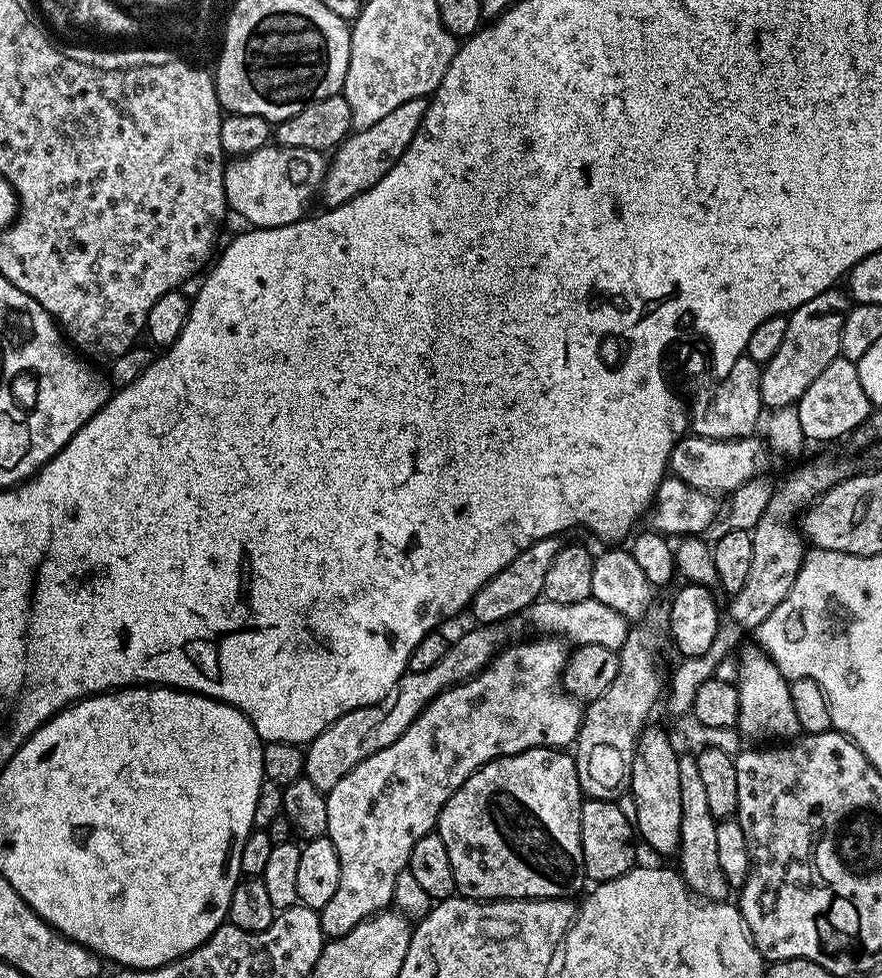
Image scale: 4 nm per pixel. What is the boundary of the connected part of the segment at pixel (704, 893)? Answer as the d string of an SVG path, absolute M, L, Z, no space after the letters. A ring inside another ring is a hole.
M695 755L680 756L678 762L678 786L682 790L682 826L680 827L680 847L678 871L688 887L697 896L706 900L724 902L729 899L730 889L726 874L722 874L722 865L718 862L717 819L710 814L710 801L706 799L706 786L702 783L702 774L698 771Z

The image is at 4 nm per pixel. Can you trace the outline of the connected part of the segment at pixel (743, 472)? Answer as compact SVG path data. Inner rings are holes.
M685 434L668 457L671 475L703 492L733 494L747 480L759 477L770 459L769 449L763 439L711 440L695 434Z

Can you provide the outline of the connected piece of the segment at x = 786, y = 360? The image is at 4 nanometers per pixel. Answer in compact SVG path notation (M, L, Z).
M833 286L827 288L818 298L810 298L802 306L798 306L788 316L786 338L782 338L782 346L774 353L774 358L763 365L760 370L760 389L765 409L790 408L796 405L806 394L806 390L840 355L840 335L842 322L846 322L846 314L850 307L850 296L847 291Z

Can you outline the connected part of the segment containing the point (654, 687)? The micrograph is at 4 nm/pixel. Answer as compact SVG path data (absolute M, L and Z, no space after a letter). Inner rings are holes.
M649 611L643 620L635 626L629 627L626 642L618 650L620 665L618 674L614 674L614 682L598 699L591 701L583 709L580 721L580 732L576 736L574 755L576 757L576 769L578 770L578 782L581 793L590 800L619 801L620 795L627 793L632 786L632 763L636 761L636 743L640 741L640 734L649 723L648 715L656 704L656 699L661 699L662 682L660 686L660 668L656 665L656 655L663 646L663 638L669 635L667 611Z

